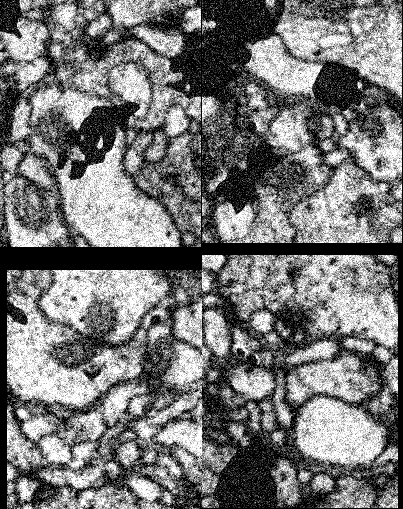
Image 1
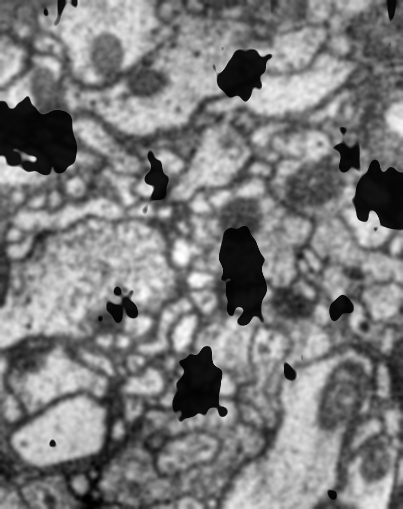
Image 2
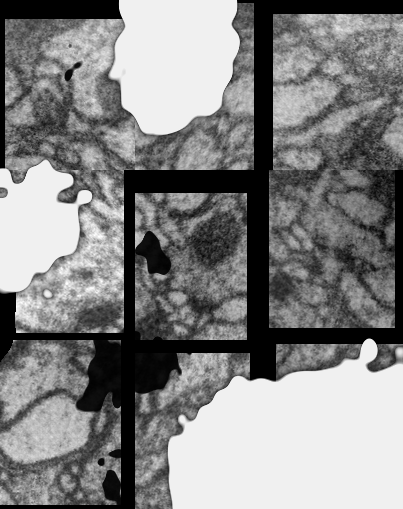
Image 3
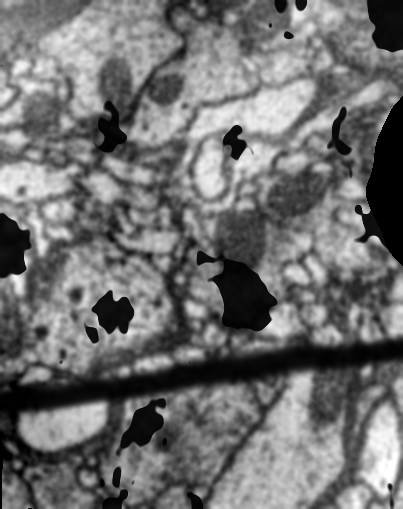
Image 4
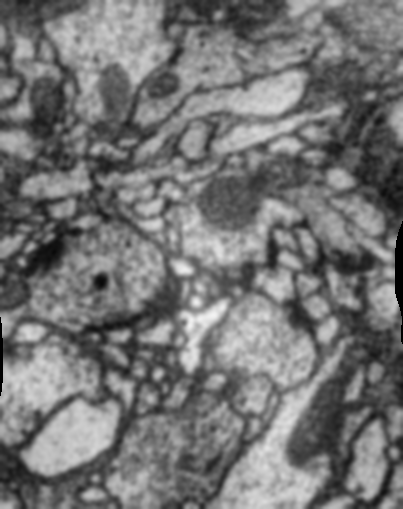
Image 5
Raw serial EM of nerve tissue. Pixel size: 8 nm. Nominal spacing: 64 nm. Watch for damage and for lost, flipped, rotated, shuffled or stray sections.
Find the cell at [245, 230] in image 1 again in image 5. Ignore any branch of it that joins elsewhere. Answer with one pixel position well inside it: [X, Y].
[359, 208]

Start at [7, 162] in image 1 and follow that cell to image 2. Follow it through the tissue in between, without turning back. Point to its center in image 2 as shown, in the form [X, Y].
[393, 419]

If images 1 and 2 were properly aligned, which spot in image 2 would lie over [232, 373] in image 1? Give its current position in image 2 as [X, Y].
[164, 374]

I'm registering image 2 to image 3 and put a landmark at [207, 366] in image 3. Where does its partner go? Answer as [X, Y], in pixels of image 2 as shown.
[230, 358]

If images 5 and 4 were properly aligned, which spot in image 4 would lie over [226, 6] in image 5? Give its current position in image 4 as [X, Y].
[235, 10]

